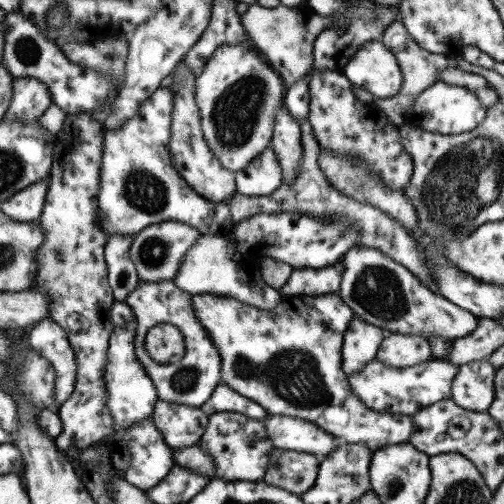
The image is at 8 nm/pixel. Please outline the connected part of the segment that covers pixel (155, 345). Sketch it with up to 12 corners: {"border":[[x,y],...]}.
{"border":[[166,323],[150,328],[145,347],[160,364],[186,351],[182,332]]}

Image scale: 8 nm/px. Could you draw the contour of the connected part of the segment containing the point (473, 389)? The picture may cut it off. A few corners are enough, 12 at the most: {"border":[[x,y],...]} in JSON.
{"border":[[487,358],[458,365],[451,399],[488,411],[495,370]]}

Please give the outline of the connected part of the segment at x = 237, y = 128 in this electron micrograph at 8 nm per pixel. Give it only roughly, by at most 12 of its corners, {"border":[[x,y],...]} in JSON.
{"border":[[222,44],[195,79],[225,169],[270,148],[286,87],[257,48]]}

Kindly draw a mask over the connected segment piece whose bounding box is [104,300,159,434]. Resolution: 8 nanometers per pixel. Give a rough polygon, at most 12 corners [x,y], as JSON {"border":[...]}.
{"border":[[111,310],[104,372],[114,434],[148,419],[158,391],[136,357],[136,317]]}

